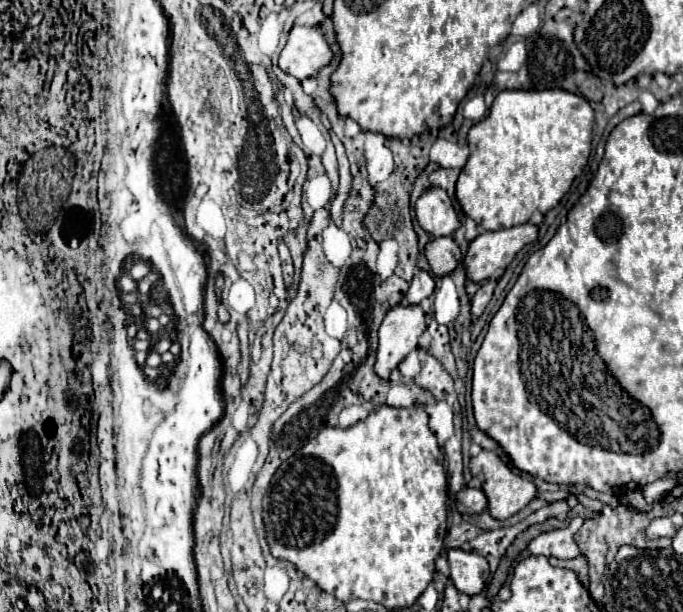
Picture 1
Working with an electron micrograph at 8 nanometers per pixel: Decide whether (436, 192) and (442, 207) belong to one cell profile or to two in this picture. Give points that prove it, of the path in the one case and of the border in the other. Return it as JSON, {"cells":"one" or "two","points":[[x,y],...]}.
{"cells":"one","points":[[437,202]]}

